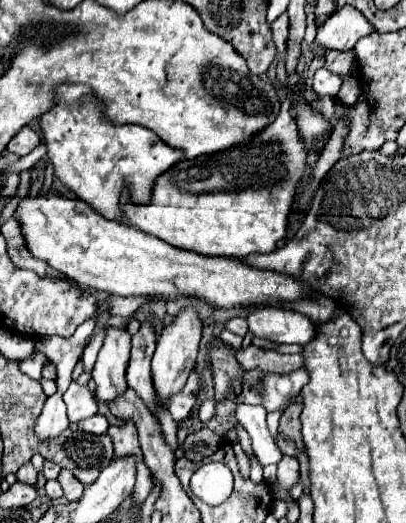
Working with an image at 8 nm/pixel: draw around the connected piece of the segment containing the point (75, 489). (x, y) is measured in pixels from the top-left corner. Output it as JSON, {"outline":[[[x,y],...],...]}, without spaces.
{"outline":[[[61,471],[59,483],[61,483],[63,491],[65,491],[65,499],[67,501],[77,501],[83,495],[85,487],[79,483],[79,479],[71,471]]]}

